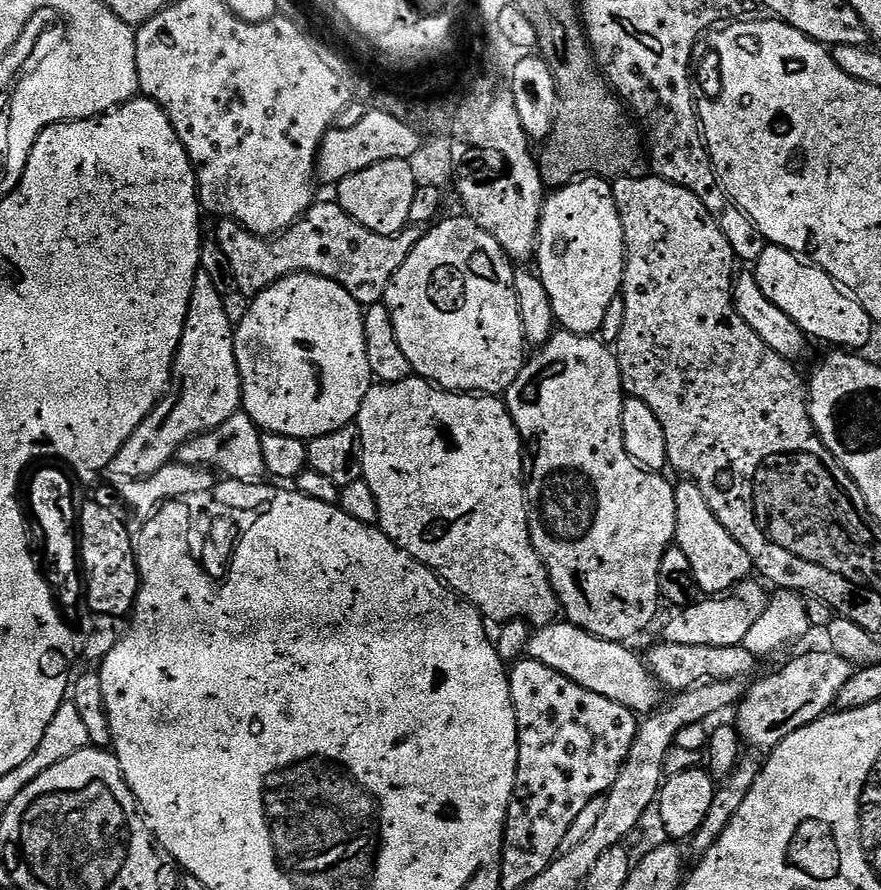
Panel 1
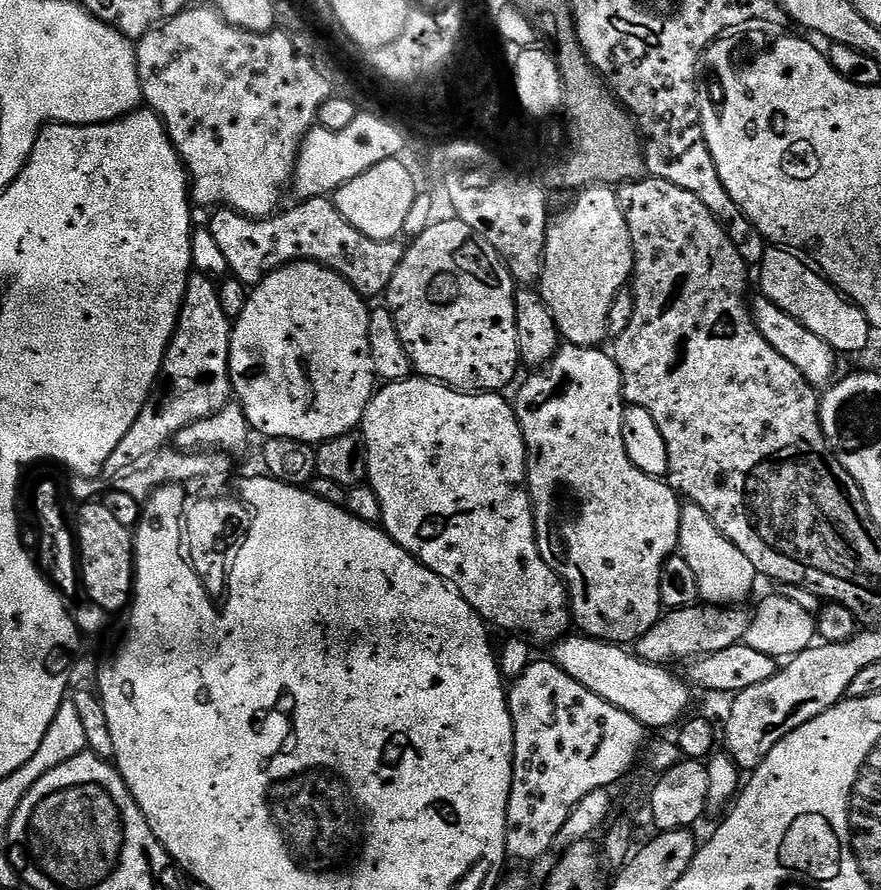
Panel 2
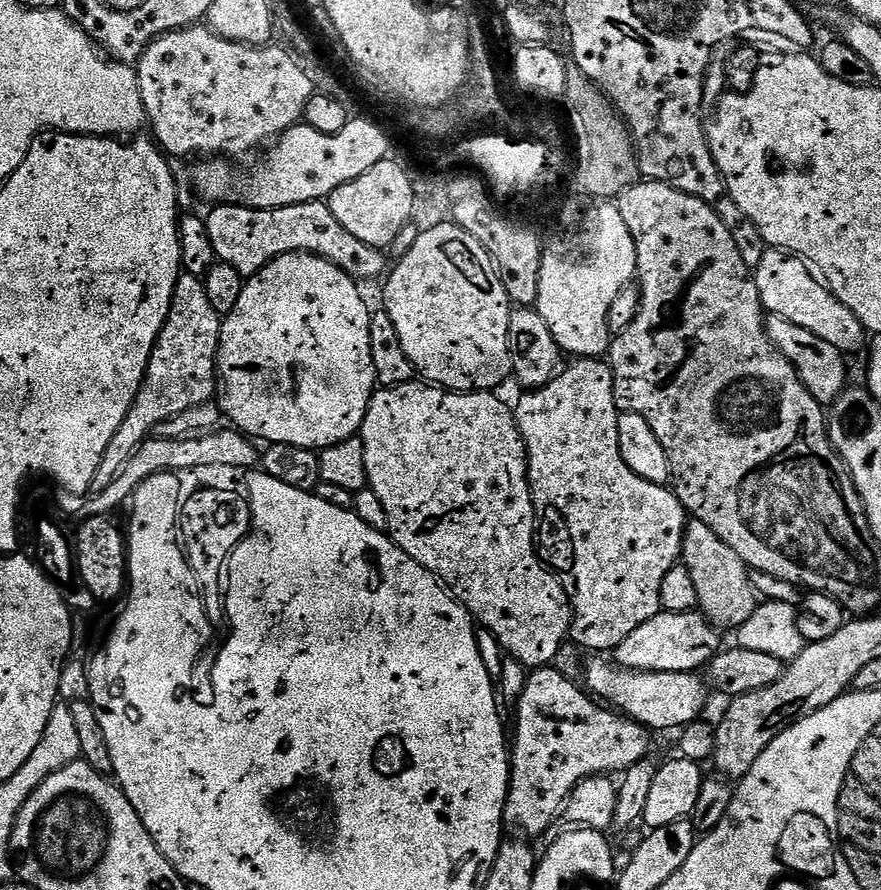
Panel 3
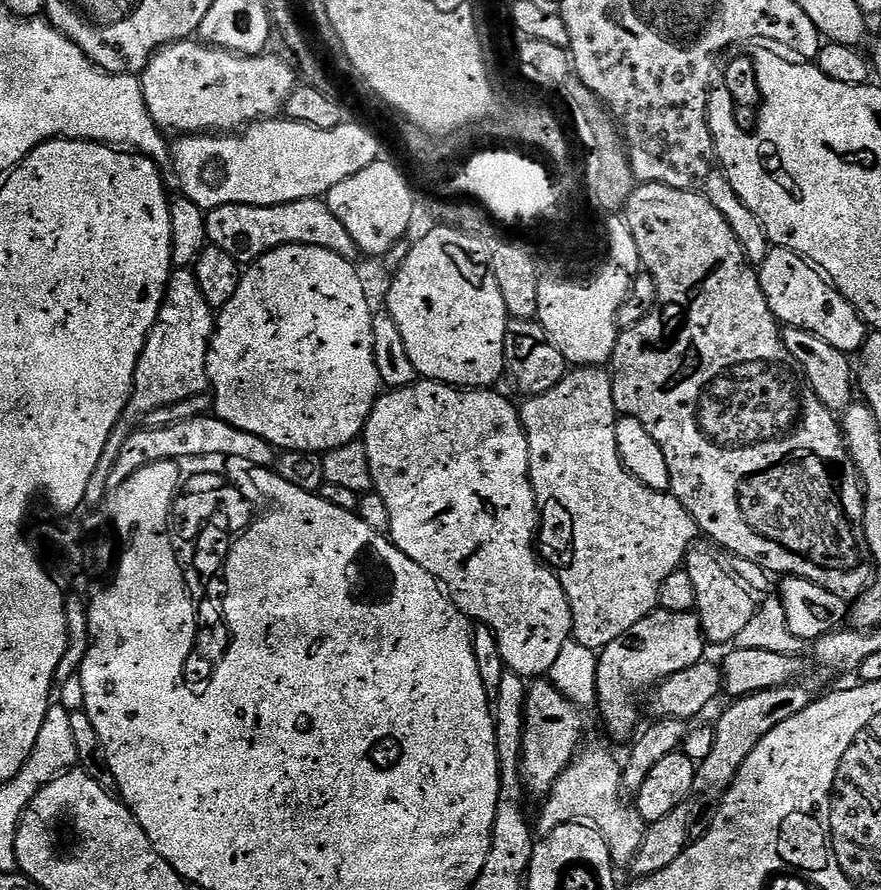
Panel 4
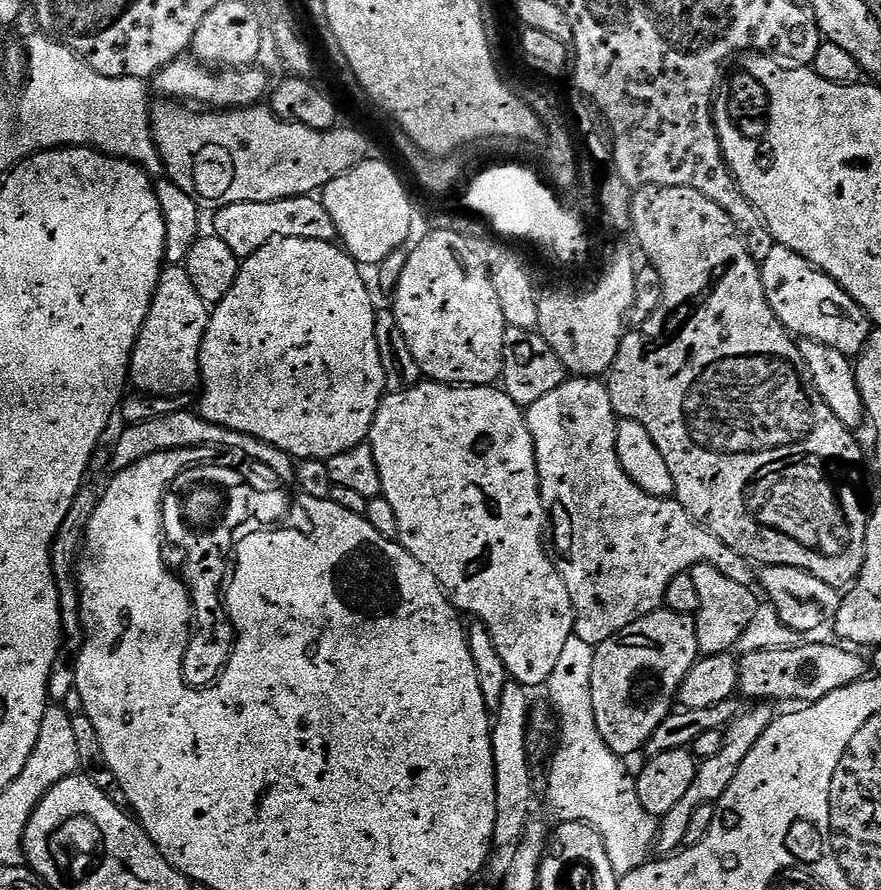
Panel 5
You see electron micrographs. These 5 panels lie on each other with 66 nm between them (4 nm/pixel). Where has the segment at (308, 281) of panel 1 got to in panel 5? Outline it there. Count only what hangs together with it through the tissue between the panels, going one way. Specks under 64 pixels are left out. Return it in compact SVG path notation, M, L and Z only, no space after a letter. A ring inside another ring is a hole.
M274 238L274 242L266 242L266 246L262 246L262 250L254 250L254 254L243 257L242 263L237 270L237 278L234 280L230 292L222 298L220 304L215 305L211 309L208 318L208 329L204 335L204 341L200 347L200 382L199 387L204 388L204 393L198 396L198 415L206 422L217 424L223 428L229 428L235 432L241 432L247 436L258 438L262 442L266 442L270 446L278 446L278 450L282 450L288 456L301 460L323 460L327 462L330 458L334 458L334 454L342 454L342 450L350 450L354 446L365 443L368 438L368 431L372 429L374 418L378 414L378 406L386 395L384 383L386 382L386 374L382 370L382 358L378 358L378 338L376 337L376 314L377 305L372 305L372 296L368 293L368 284L364 281L361 265L357 264L343 247L336 242L310 242L310 238Z

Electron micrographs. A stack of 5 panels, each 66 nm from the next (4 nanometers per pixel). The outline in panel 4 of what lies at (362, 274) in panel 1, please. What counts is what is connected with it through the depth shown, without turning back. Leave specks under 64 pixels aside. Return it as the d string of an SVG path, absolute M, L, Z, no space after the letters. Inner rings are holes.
M323 199L286 202L278 206L246 206L227 204L207 213L206 230L209 241L215 247L230 254L241 266L250 266L262 254L287 244L322 246L322 250L334 250L342 258L355 261L358 249L354 238L346 234L346 226L334 218L330 206Z

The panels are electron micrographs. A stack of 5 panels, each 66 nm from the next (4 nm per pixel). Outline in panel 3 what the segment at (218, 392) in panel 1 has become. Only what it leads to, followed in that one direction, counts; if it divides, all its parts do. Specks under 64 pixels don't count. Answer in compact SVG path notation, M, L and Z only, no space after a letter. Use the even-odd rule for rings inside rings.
M182 274L176 283L170 314L156 339L138 398L134 398L134 406L130 406L126 422L118 426L118 434L110 438L110 446L106 446L106 454L102 454L102 462L92 479L93 493L98 494L110 486L120 467L136 453L140 444L155 433L157 426L191 407L202 406L217 395L216 355L220 345L221 323L222 316L215 312L207 297L205 281L198 276Z

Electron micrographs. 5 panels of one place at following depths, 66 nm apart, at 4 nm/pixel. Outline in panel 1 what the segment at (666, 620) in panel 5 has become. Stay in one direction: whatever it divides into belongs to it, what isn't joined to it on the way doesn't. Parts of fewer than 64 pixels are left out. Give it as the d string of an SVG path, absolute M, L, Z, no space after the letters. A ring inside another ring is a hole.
M749 578L736 584L729 592L712 594L707 598L697 599L695 604L681 608L676 617L664 628L663 639L669 644L678 646L738 646L744 643L746 634L754 627L754 622L762 618L762 610L766 610L769 589L763 583L755 584Z

